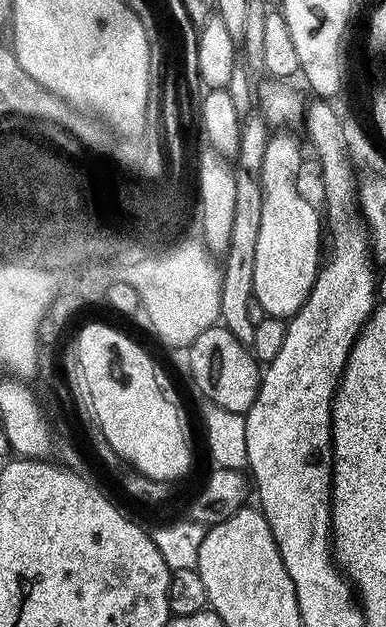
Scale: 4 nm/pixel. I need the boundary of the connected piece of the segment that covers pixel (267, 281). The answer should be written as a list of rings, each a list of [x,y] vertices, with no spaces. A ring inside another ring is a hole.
[[[276,131],[267,138],[259,169],[263,203],[256,241],[253,291],[267,316],[281,319],[289,319],[304,305],[314,288],[322,261],[320,253],[324,251],[322,215],[297,188],[302,151],[297,139],[288,133],[291,132]]]

